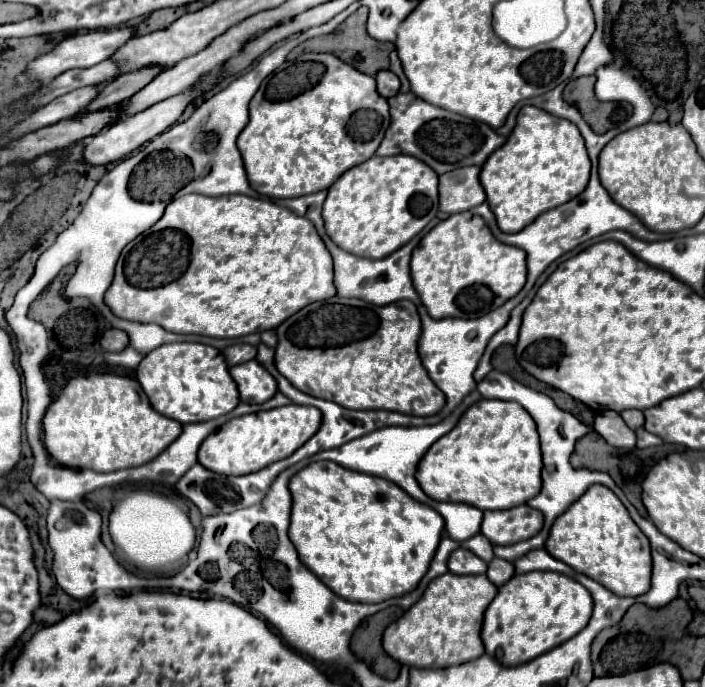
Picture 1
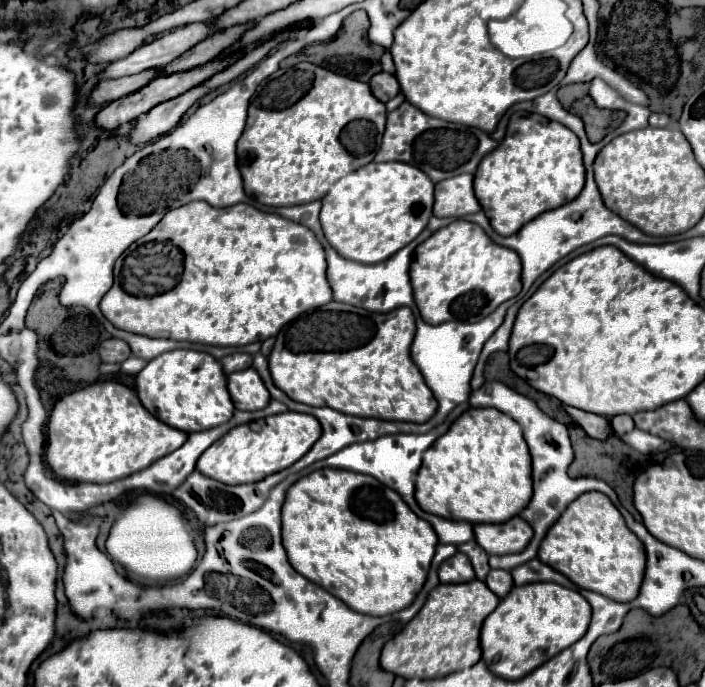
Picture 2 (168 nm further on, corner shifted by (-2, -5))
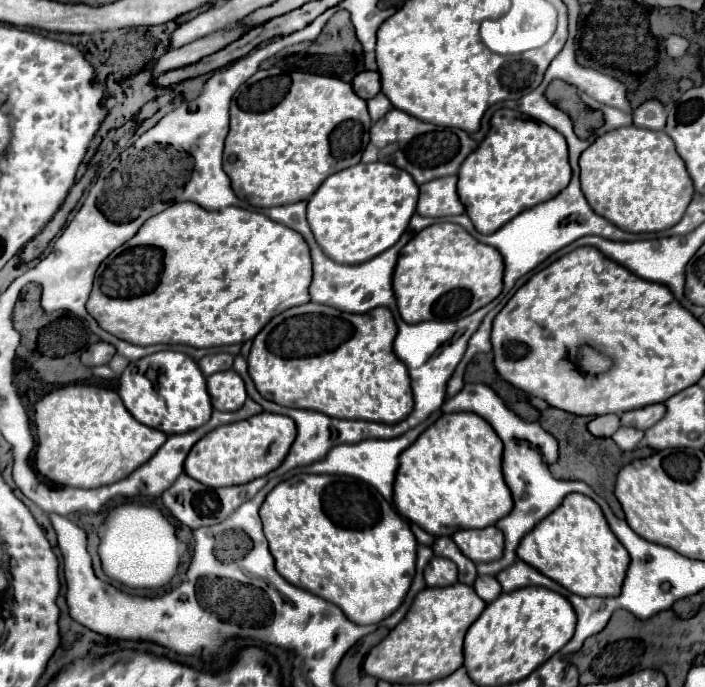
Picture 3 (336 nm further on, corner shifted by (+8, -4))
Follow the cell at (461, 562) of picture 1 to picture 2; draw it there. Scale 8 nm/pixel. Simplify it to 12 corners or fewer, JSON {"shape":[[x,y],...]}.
{"shape":[[464,553],[440,565],[440,583],[466,583],[474,569]]}

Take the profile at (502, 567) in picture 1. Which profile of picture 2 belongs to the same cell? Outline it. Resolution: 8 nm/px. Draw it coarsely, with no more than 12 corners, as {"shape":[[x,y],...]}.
{"shape":[[492,569],[486,585],[500,599],[508,595],[514,581],[508,571]]}

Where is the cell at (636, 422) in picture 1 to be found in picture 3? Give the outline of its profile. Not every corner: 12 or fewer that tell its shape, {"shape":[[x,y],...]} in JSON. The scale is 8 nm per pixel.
{"shape":[[616,414],[598,416],[588,424],[594,436],[612,436],[620,426]]}

